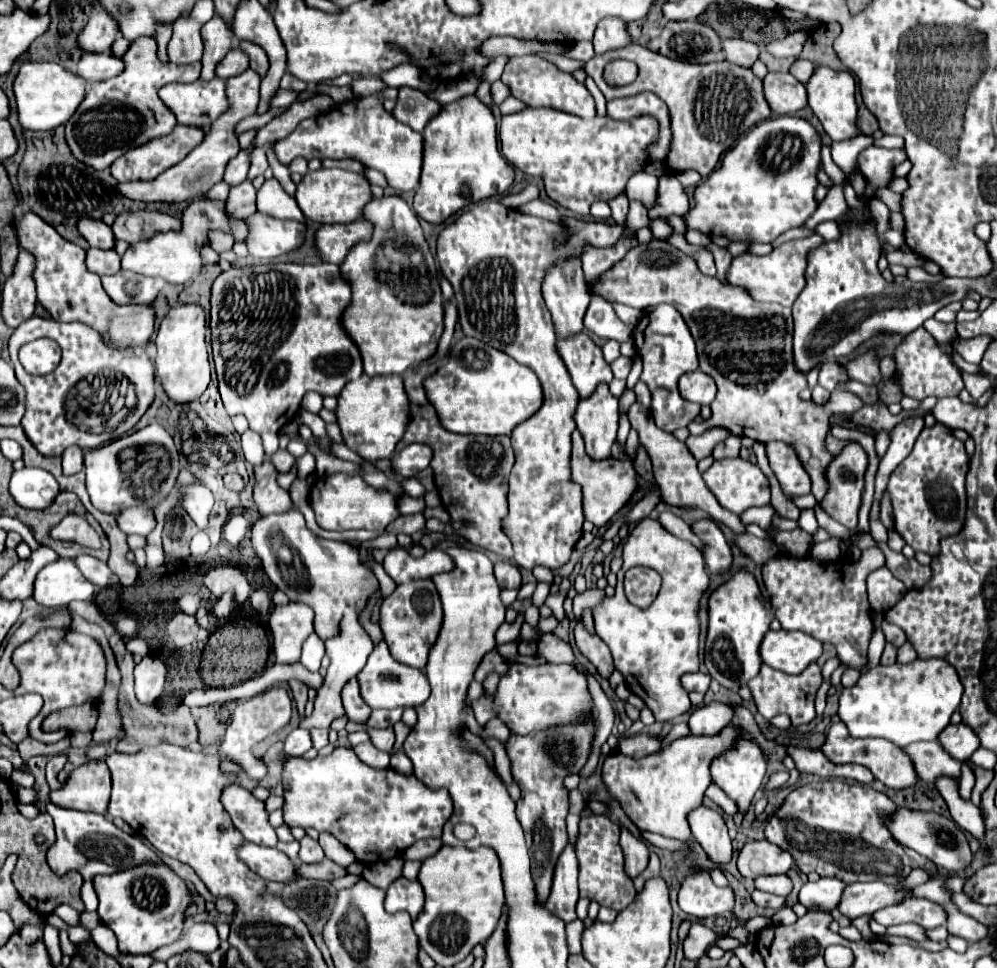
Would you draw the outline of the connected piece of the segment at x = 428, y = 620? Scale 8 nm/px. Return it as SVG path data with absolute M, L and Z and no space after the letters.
M415 579L397 585L397 589L383 599L379 609L379 627L385 641L389 643L391 655L401 659L401 663L417 669L425 669L429 647L437 639L442 621L441 600L431 579Z

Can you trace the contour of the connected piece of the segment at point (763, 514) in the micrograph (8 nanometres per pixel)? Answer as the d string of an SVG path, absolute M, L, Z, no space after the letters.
M761 505L761 507L749 507L745 509L739 519L743 525L757 523L761 529L771 529L771 517L773 517L773 505Z

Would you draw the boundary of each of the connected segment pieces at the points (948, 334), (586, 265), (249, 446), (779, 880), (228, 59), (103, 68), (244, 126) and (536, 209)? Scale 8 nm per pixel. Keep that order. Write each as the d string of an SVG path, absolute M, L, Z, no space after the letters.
M930 318L923 324L923 327L937 340L940 344L947 344L957 337L956 322L943 323Z
M621 237L617 241L617 247L607 247L607 249L597 249L593 245L583 249L581 261L583 261L583 271L587 277L587 283L593 287L597 283L597 279L617 261L621 261L625 257L625 253L629 251L629 239Z
M247 429L243 435L241 435L241 443L243 443L243 453L245 453L245 459L251 463L251 465L261 465L261 461L265 459L265 453L263 453L263 445L261 445L261 437Z
M765 875L765 877L755 879L755 887L761 889L761 891L767 891L767 893L787 897L793 889L793 883L787 875Z
M233 47L217 65L217 77L229 79L233 75L241 75L245 69L249 69L249 55L241 47Z
M85 51L77 65L77 73L89 81L101 81L101 79L115 77L123 69L125 69L125 61L121 57L115 57L111 51L103 51L103 53Z
M283 107L283 109L269 109L265 115L253 115L253 117L247 117L247 119L243 119L243 121L237 125L237 135L243 133L243 131L247 131L247 129L259 129L259 127L267 125L273 117L277 117L277 115L285 113L285 111L287 111L287 107Z
M533 199L533 201L529 201L529 203L525 203L525 205L521 205L519 207L519 211L521 213L527 213L527 215L535 215L535 217L541 217L541 219L547 219L547 221L553 221L553 223L565 223L563 221L563 215L553 207L553 205L549 205L549 203L545 203L545 201L541 201L541 199Z

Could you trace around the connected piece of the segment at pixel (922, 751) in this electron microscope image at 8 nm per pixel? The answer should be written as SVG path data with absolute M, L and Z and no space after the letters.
M921 741L921 743L911 743L905 747L909 755L913 757L913 763L917 767L917 775L927 783L935 785L937 779L949 777L953 781L961 781L961 763L953 759L939 741Z

